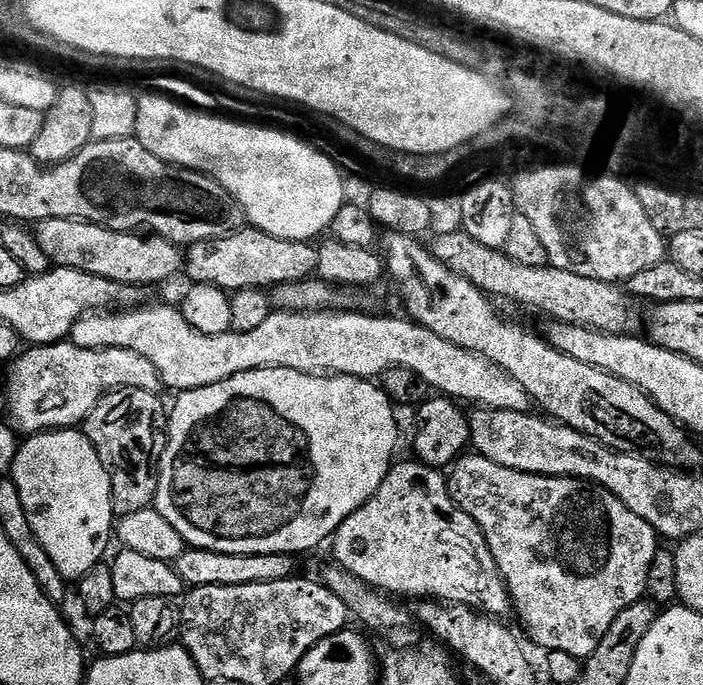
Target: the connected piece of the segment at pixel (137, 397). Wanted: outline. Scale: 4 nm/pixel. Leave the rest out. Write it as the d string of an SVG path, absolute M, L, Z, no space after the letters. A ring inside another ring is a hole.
M119 388L117 392L109 392L100 399L98 406L82 425L82 431L88 435L94 450L98 450L98 458L102 458L102 466L110 474L112 487L112 506L120 516L129 516L138 510L153 507L158 482L160 481L160 459L168 444L169 409L164 408L161 397L155 392Z

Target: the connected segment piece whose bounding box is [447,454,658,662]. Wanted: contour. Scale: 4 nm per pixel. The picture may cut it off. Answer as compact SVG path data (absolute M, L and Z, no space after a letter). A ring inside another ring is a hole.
M479 454L461 455L455 464L451 465L450 475L447 477L448 489L452 492L454 502L463 512L470 514L474 522L482 530L486 542L490 546L490 554L494 554L494 562L498 562L498 570L502 578L508 584L508 597L512 600L514 616L524 623L524 628L528 631L527 639L544 648L545 653L561 652L570 654L580 661L585 661L598 650L598 642L606 638L606 630L610 630L610 625L626 606L634 606L634 602L645 599L648 587L646 586L646 574L650 574L650 562L654 562L654 554L658 547L658 534L634 510L626 507L614 494L610 494L605 488L597 488L587 484L584 480L572 480L568 476L535 476L529 472L519 472L510 470L506 466L498 466L498 462L490 462Z

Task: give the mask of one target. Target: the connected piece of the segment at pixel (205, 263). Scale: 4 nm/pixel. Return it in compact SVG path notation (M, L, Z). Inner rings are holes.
M245 226L229 236L191 245L186 252L186 272L188 268L192 284L217 284L229 293L243 288L275 290L279 284L313 279L319 257L320 250L315 243L274 238L256 228Z

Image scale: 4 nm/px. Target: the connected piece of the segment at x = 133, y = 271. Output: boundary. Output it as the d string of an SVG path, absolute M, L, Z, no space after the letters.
M54 218L35 225L36 240L57 268L73 268L119 284L164 284L182 268L182 252L171 240L155 234L115 232L86 220Z

